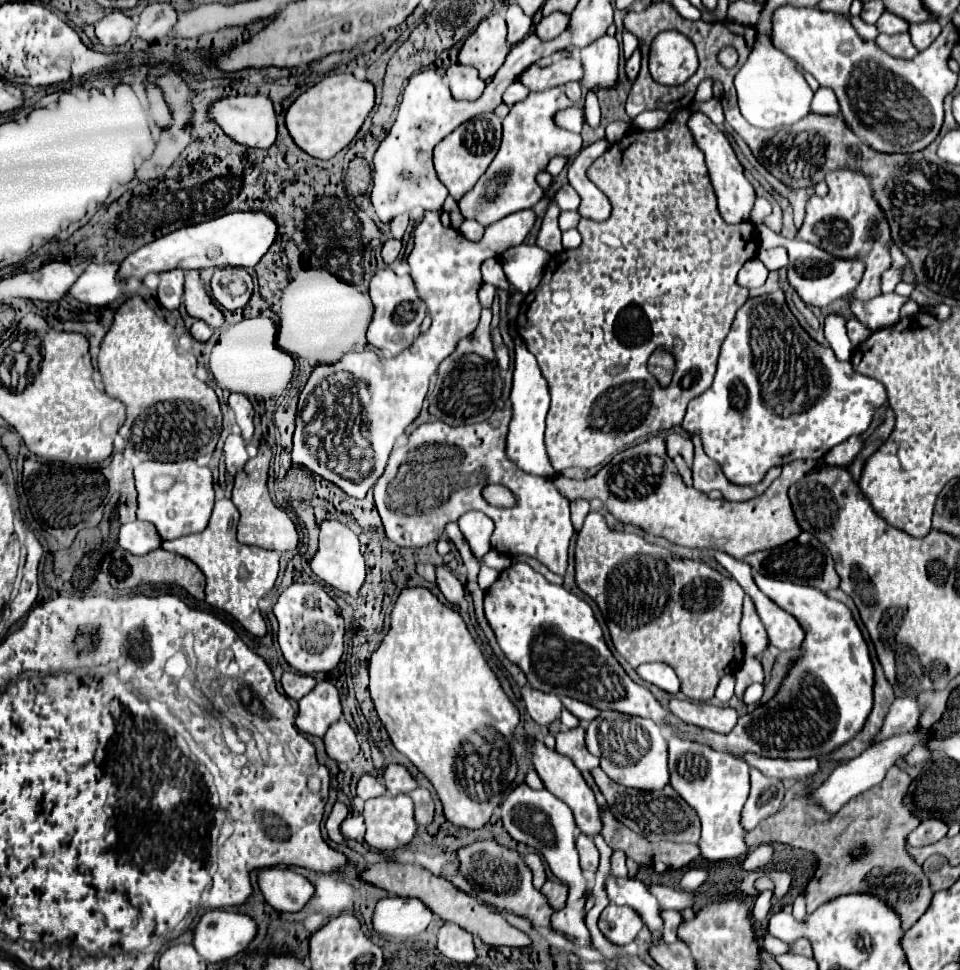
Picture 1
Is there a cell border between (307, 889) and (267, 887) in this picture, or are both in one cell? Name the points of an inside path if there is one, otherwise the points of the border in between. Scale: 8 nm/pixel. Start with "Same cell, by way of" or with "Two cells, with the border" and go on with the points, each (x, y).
Same cell, by way of (286, 886)

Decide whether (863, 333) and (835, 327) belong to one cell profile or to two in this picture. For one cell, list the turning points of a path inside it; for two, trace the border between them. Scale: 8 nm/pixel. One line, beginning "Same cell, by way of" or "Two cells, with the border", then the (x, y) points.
Two cells, with the border (847, 316), (845, 326), (847, 329), (849, 340), (853, 343), (854, 347)

